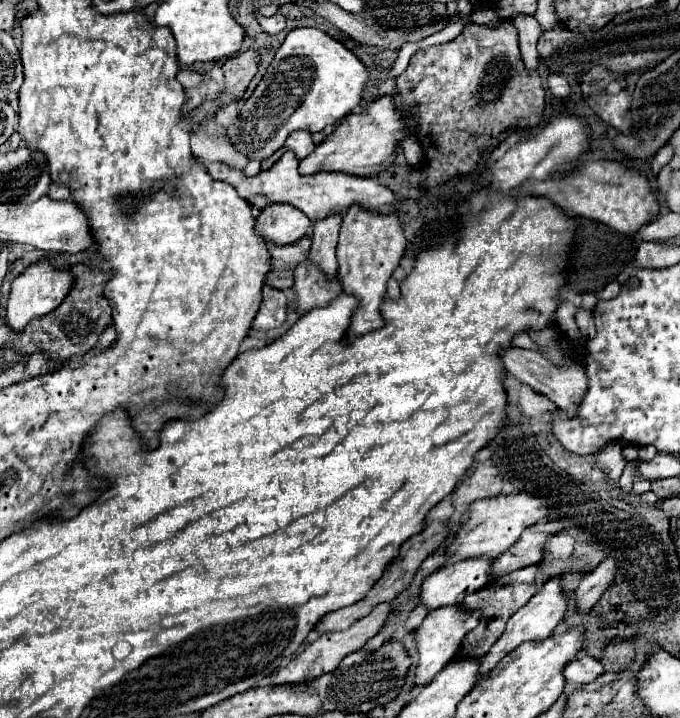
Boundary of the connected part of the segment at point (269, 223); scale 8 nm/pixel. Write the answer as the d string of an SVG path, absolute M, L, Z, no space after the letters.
M268 205L256 217L256 233L268 243L286 245L298 241L308 233L310 219L292 205Z

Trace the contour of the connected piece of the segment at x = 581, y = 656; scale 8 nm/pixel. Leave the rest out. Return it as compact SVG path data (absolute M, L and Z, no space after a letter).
M578 653L578 657L574 661L570 661L562 671L564 679L568 683L576 683L576 685L592 683L602 673L604 673L604 667L600 665L600 661L586 653Z

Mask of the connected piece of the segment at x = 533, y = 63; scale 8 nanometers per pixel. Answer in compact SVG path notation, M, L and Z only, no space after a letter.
M518 14L516 17L512 17L512 23L518 31L519 49L522 53L524 67L528 71L534 71L538 67L536 41L542 35L542 29L540 29L540 25L536 23L536 19L532 15Z

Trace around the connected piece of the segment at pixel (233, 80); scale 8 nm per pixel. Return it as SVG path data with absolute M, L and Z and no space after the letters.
M246 49L238 55L232 55L232 59L224 61L222 69L226 77L226 93L232 99L240 99L244 89L258 71L258 51Z

